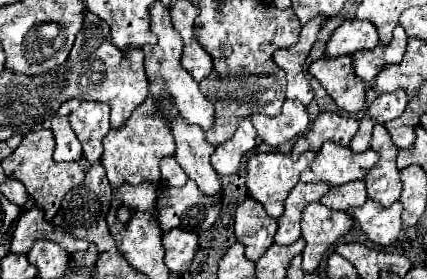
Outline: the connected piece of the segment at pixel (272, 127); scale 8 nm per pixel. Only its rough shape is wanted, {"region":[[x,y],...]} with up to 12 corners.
{"region":[[297,100],[279,116],[253,114],[261,142],[281,146],[305,132],[309,116]]}

